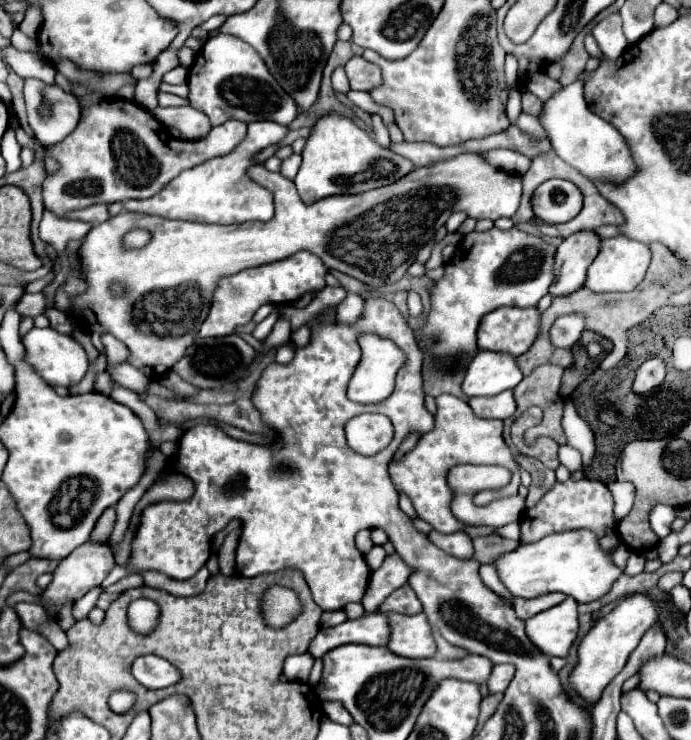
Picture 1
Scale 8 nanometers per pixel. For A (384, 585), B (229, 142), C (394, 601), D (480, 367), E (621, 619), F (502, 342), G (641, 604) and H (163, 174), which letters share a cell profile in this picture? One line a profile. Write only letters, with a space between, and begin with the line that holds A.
A
B H
C
D
E G
F

